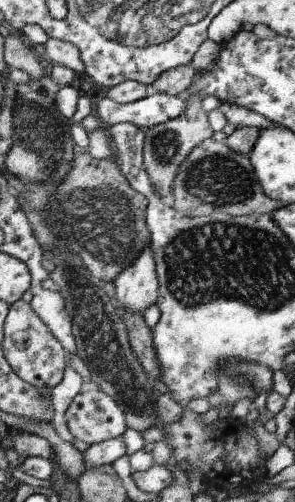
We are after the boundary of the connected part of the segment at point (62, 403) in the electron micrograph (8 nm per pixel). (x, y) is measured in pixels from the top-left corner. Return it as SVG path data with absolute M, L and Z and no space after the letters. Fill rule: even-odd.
M65 364L61 381L51 388L51 395L49 395L53 409L51 427L57 433L57 437L65 442L71 442L72 438L67 430L67 423L65 423L65 411L67 411L71 399L80 392L81 383L82 378L69 365Z

